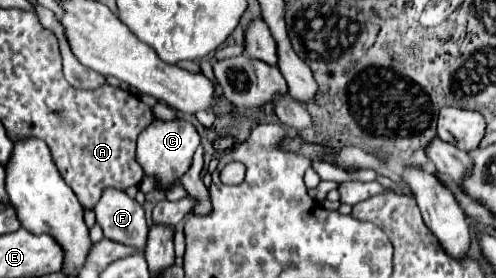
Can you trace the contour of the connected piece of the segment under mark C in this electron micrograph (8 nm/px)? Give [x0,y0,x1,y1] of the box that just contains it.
[136,118,200,190]

